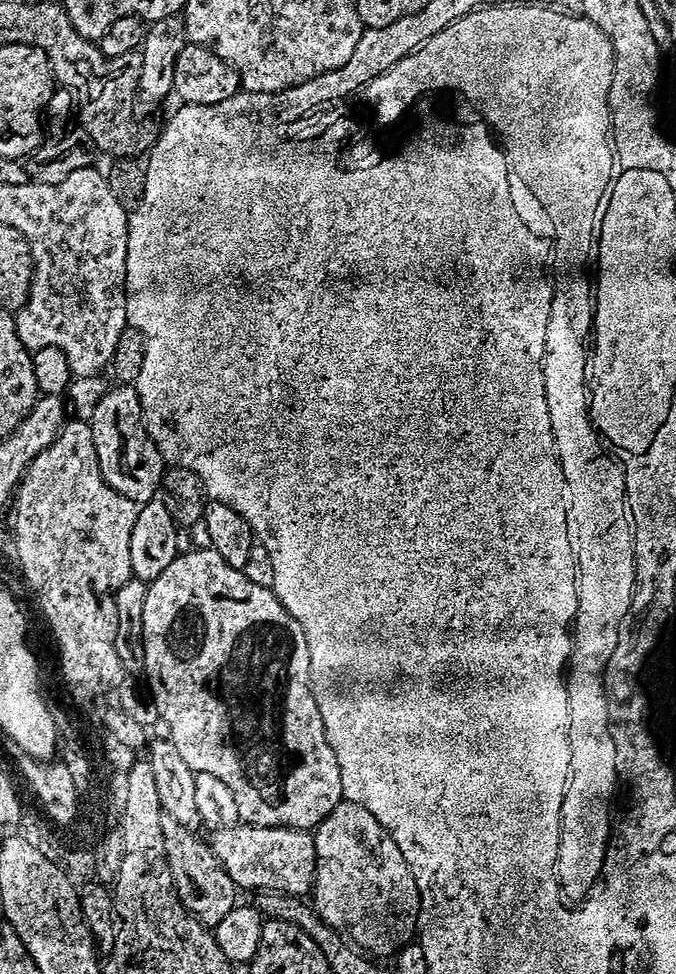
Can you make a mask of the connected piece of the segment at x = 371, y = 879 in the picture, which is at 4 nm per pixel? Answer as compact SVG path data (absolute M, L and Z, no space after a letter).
M341 799L340 804L334 806L334 810L330 810L330 814L326 814L324 821L316 825L314 835L316 837L316 882L312 885L310 893L310 903L314 911L320 915L322 922L326 922L331 928L342 930L343 935L365 953L376 958L384 958L380 956L388 955L391 957L393 953L417 935L420 922L420 888L414 886L414 874L410 874L410 870L406 866L406 858L402 858L402 854L398 850L398 842L394 842L394 838L390 838L390 834L382 826L382 822L378 822L378 818L374 818L374 814L370 814L370 810L366 810L366 806L358 806L346 799Z

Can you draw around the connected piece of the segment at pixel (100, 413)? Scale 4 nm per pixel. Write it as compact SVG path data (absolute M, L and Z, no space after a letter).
M131 383L109 387L94 406L90 421L94 434L94 450L98 454L98 466L102 476L118 494L130 498L139 506L157 499L164 483L166 465L154 438L146 430L142 402Z

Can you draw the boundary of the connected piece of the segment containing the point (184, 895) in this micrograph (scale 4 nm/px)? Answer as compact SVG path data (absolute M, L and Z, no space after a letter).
M164 816L162 818L162 842L166 846L166 858L170 866L170 874L174 878L174 886L178 898L184 904L184 909L205 928L215 929L238 906L238 889L230 874L218 862L218 858L212 853L212 847L207 839L196 837L197 833L191 828L174 822L174 818Z

